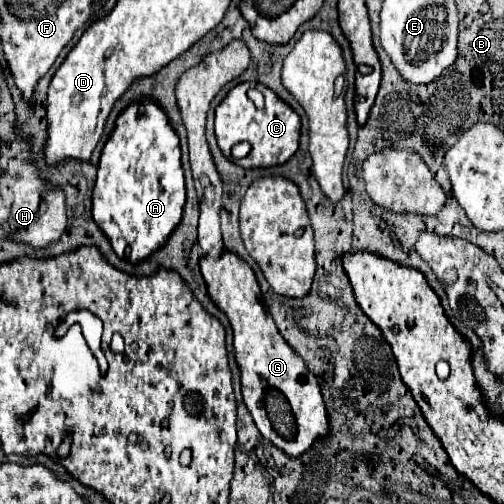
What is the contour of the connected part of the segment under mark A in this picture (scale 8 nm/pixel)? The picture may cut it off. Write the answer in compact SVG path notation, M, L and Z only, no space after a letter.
M135 102L119 118L105 144L91 196L91 214L115 254L131 264L147 260L159 250L181 222L185 178L179 138L153 102Z

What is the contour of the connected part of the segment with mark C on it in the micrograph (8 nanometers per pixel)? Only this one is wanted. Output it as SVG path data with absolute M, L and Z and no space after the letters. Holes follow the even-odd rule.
M243 82L237 84L225 98L223 102L217 106L215 110L215 136L217 136L217 144L221 148L221 152L233 160L237 166L243 168L267 168L267 166L277 166L277 164L285 164L299 148L299 130L301 130L301 120L299 116L293 112L293 108L289 104L285 104L279 96L275 96L273 90L269 90L263 84L257 84L257 88L261 90L261 94L265 96L265 108L259 110L255 108L255 104L247 98L247 90L253 88L253 82ZM237 142L251 142L253 150L249 156L235 160L231 156L231 146Z

